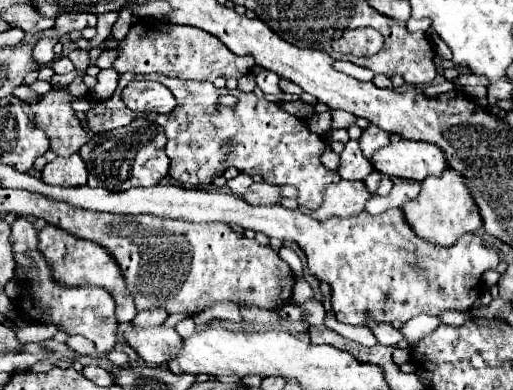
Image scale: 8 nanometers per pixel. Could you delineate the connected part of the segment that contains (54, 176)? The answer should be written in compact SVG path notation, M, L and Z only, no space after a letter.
M71 154L69 158L57 156L45 164L41 180L51 186L83 186L87 182L87 166L79 154Z

